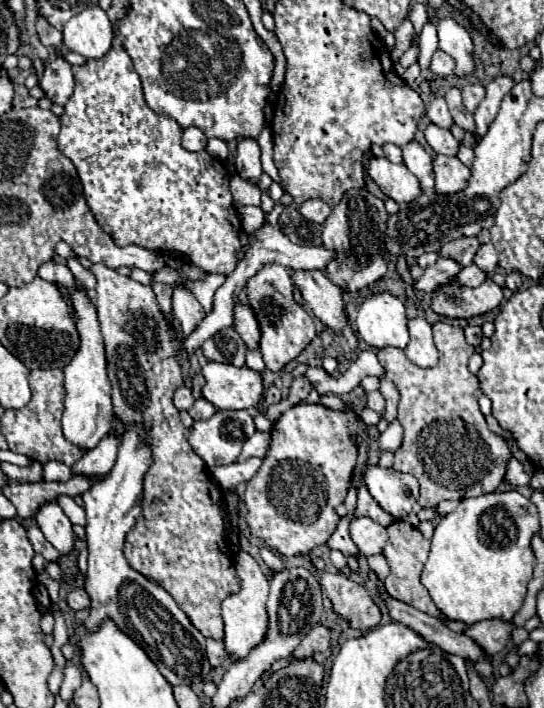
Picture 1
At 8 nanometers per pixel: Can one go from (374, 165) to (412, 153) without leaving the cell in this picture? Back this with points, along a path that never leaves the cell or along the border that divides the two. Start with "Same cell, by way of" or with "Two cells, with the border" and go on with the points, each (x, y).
Two cells, with the border (403, 163), (405, 163), (405, 166), (418, 178), (418, 183), (421, 183), (421, 188), (424, 191)

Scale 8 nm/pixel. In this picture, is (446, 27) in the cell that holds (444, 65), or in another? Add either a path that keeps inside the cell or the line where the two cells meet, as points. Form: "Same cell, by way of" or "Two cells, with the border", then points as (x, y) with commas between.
Two cells, with the border (438, 49), (442, 50), (443, 52), (446, 52), (449, 56), (451, 56), (451, 58), (453, 58), (453, 60), (455, 60), (454, 75)

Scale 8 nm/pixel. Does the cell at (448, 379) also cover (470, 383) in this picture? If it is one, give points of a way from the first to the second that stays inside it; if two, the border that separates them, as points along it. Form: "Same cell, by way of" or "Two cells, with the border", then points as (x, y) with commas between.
Same cell, by way of (459, 382)

